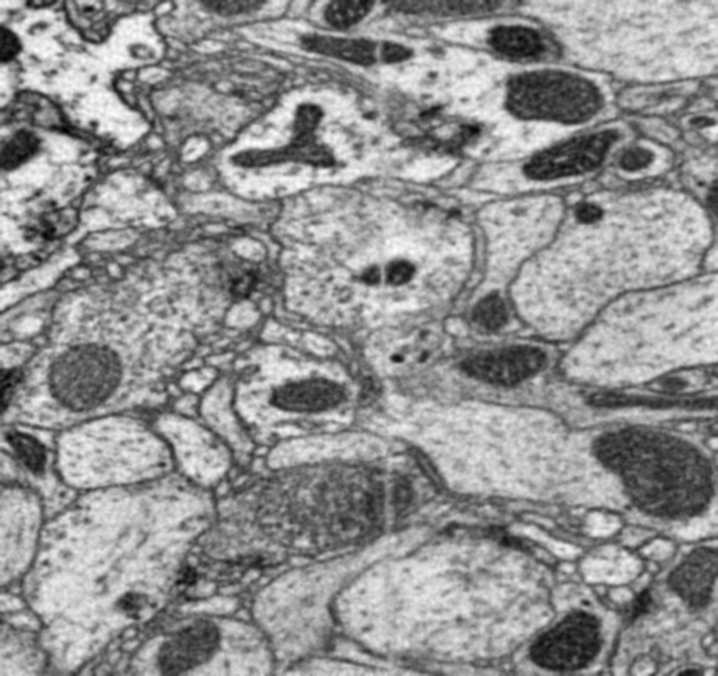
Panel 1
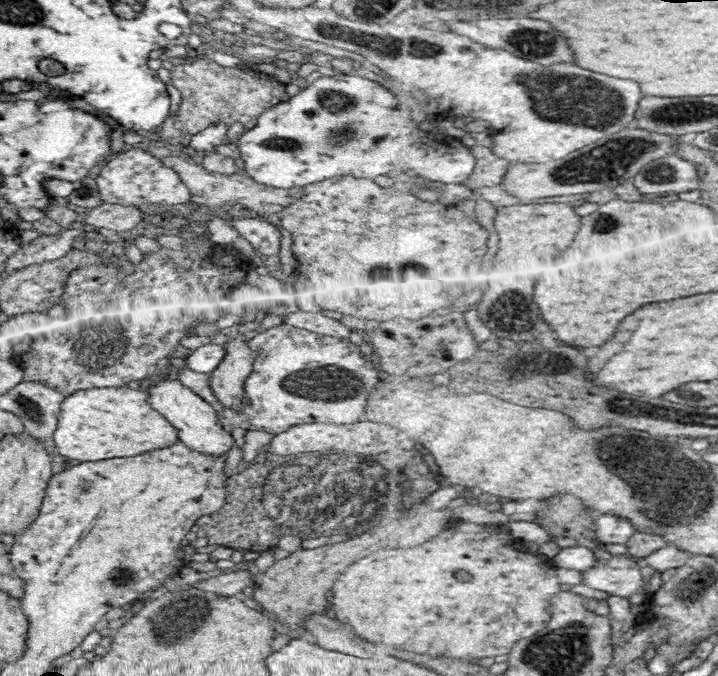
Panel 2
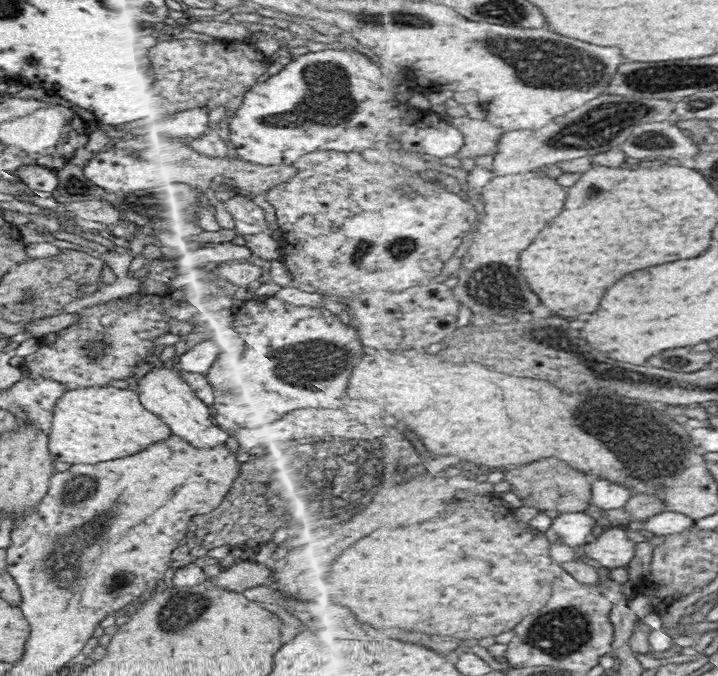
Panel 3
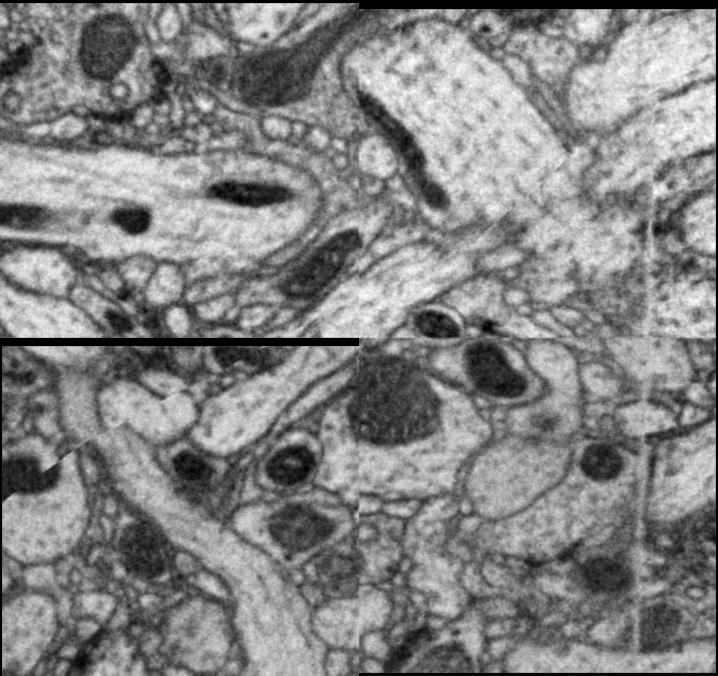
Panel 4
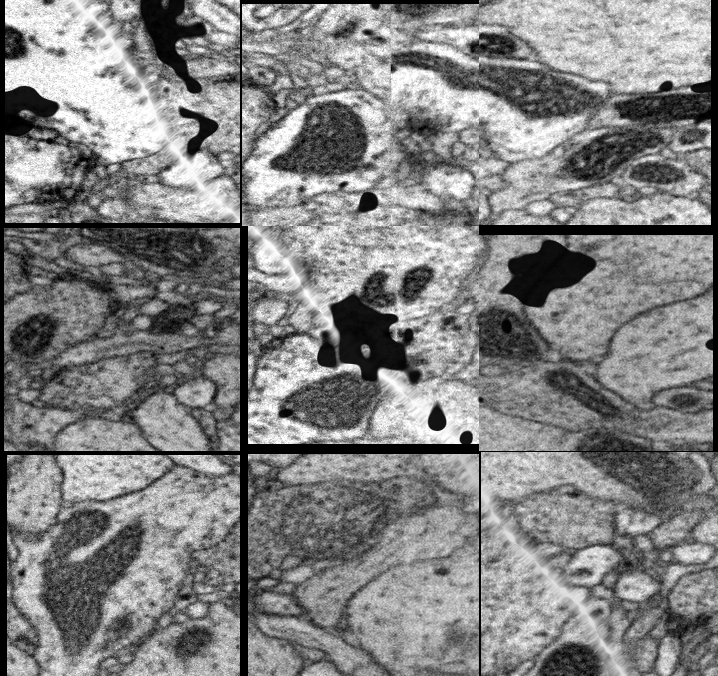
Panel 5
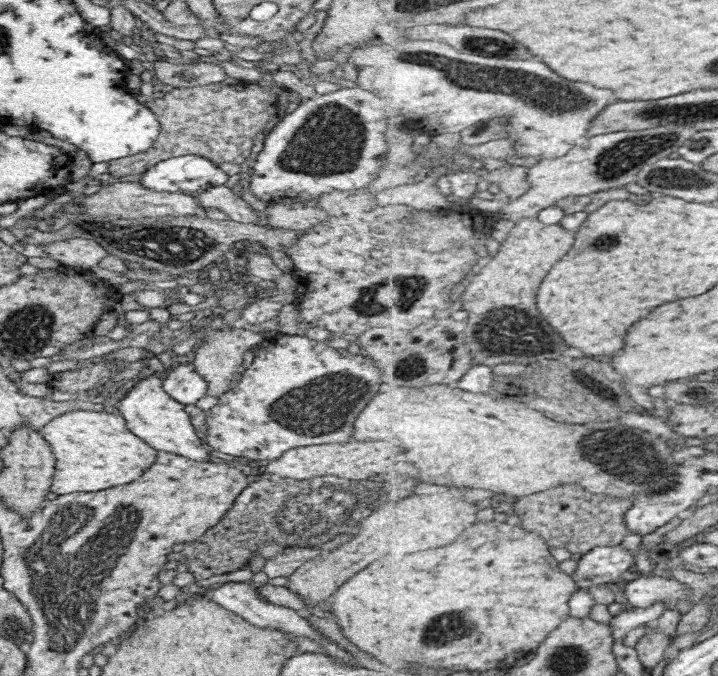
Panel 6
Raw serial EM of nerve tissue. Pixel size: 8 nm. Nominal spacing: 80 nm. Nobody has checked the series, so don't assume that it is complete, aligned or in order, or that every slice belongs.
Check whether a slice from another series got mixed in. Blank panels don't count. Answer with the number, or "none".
4

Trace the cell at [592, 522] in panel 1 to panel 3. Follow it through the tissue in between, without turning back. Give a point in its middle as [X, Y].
[607, 495]

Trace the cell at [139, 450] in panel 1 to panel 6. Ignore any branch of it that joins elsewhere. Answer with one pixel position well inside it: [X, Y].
[93, 450]

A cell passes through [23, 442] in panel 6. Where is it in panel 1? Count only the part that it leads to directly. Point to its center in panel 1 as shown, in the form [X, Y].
[9, 517]

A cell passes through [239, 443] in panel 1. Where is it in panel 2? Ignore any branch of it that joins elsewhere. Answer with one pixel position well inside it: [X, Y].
[227, 380]

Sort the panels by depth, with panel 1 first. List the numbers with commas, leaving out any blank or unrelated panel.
1, 2, 3, 5, 6

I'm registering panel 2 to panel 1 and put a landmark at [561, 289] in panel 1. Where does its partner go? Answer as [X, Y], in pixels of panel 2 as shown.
[580, 294]

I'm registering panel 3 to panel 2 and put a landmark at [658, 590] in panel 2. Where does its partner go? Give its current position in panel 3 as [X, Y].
[646, 557]

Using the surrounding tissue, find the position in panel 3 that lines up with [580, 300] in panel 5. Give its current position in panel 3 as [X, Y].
[579, 257]

